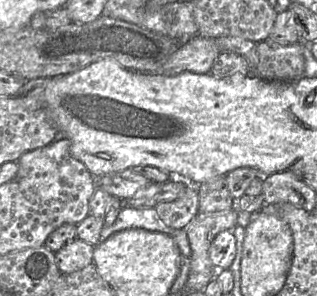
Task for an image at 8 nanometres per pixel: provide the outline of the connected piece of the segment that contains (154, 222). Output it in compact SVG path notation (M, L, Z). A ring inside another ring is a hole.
M123 207L116 221L110 226L104 226L100 241L104 241L113 234L127 229L145 229L148 231L173 235L174 228L167 226L158 216L154 208L136 209Z

